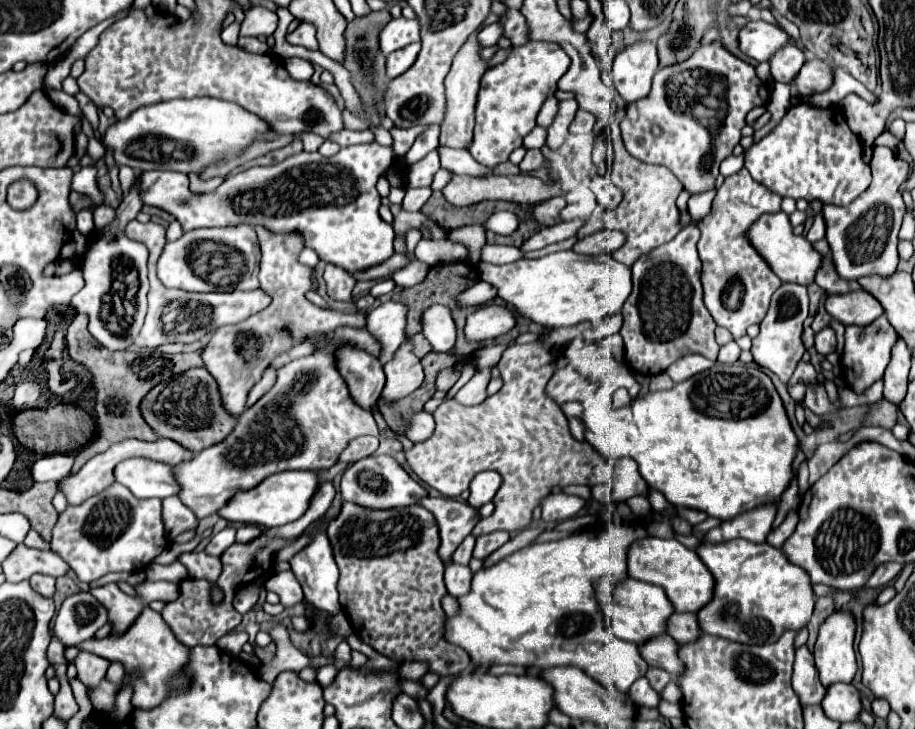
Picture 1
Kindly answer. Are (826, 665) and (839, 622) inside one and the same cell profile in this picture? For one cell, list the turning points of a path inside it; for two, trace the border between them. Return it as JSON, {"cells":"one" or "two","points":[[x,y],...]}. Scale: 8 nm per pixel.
{"cells":"one","points":[[834,644]]}

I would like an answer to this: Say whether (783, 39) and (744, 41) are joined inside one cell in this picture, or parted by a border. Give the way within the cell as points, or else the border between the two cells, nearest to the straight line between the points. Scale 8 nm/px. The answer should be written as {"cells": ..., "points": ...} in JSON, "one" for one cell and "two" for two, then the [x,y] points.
{"cells":"one","points":[[745,40]]}

